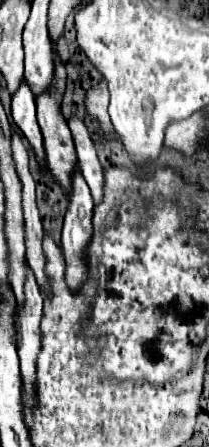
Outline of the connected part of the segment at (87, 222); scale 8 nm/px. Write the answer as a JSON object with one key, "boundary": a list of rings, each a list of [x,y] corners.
{"boundary":[[[75,167],[73,179],[71,179],[71,193],[69,193],[69,207],[65,213],[65,225],[63,225],[63,251],[67,261],[67,283],[73,291],[81,287],[81,283],[87,277],[85,267],[85,247],[91,239],[93,225],[93,197],[91,191],[81,175],[81,169]]]}

